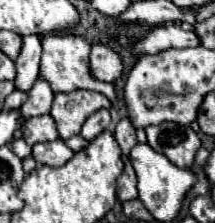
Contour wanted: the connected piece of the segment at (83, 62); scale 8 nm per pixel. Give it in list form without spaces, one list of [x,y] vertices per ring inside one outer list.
[[[45,35],[41,51],[41,63],[39,63],[39,77],[47,81],[53,89],[53,93],[69,93],[73,89],[93,89],[103,95],[107,95],[111,101],[115,99],[115,89],[111,83],[97,81],[89,71],[89,49],[91,45],[79,37],[79,35]]]

